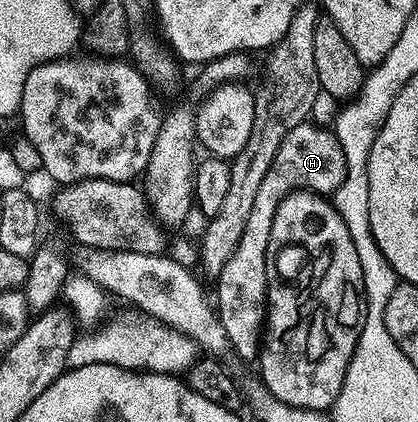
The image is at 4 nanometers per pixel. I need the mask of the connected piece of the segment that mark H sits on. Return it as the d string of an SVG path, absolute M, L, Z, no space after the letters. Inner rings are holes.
M312 124L294 127L294 131L286 135L282 147L278 147L278 155L274 155L274 163L270 163L270 171L266 171L262 187L258 187L258 196L254 198L254 207L250 211L250 219L246 219L242 237L238 239L233 254L226 259L226 265L214 281L214 308L228 336L231 352L237 353L244 361L255 362L262 348L268 304L266 247L278 203L286 194L297 191L332 195L338 187L342 187L342 181L346 179L346 155L342 155L342 147L335 132L331 128L323 129L320 125Z

